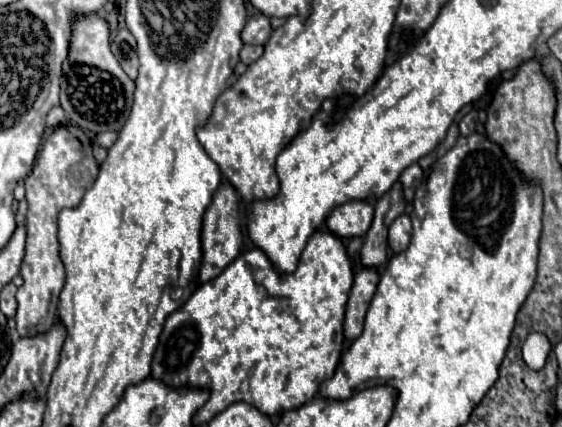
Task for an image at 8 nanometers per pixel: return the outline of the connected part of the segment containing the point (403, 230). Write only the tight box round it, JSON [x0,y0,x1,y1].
[389,215,411,253]

